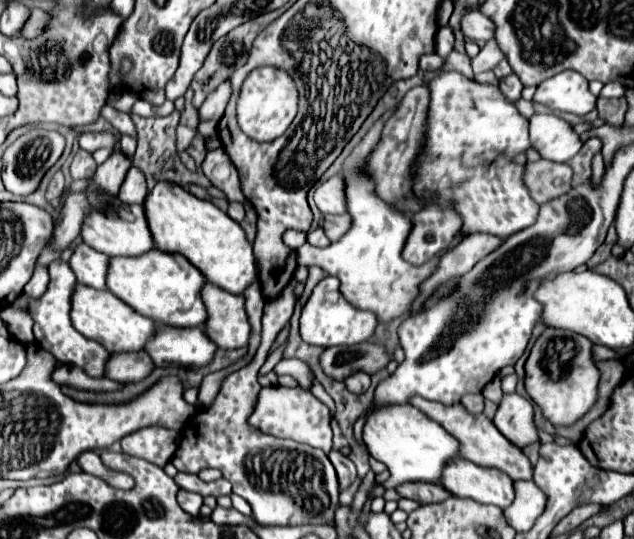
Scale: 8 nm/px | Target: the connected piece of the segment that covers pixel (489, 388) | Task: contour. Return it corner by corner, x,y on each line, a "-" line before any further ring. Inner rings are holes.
499,376
493,378
493,380
488,383
482,391
484,398
490,399
493,403
499,405
503,392
501,391
502,379

